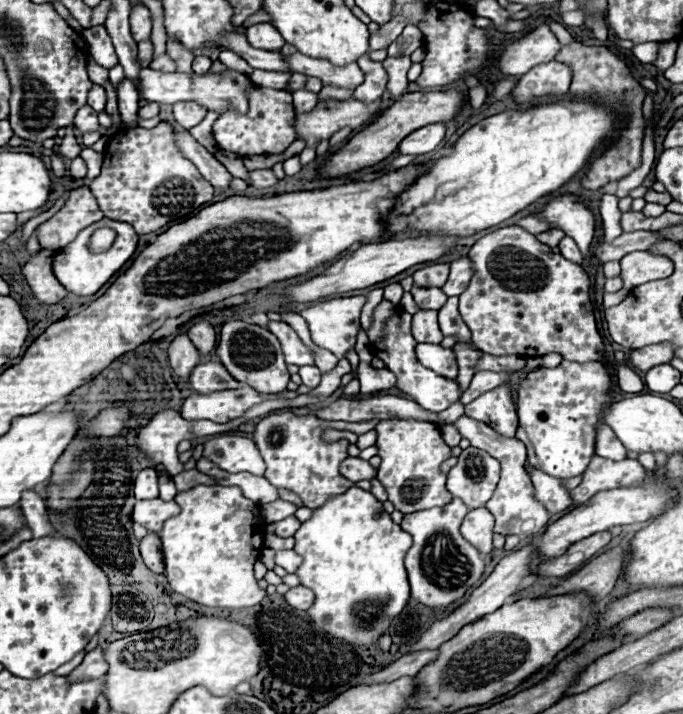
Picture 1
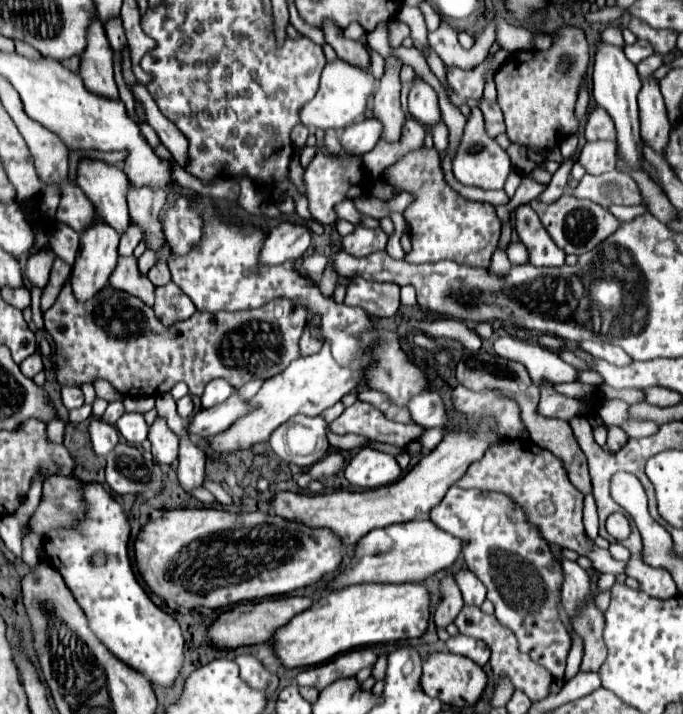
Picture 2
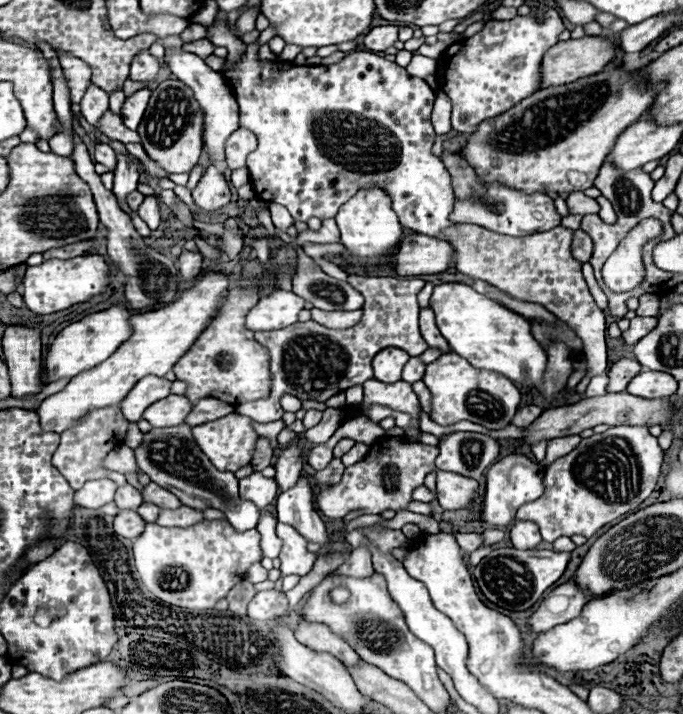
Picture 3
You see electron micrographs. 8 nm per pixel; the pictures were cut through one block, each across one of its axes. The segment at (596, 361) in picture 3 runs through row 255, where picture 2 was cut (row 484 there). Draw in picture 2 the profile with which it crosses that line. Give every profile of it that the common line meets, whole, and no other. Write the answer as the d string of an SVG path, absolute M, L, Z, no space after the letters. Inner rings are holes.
M502 440L502 444L496 444L490 448L482 460L474 462L466 474L462 476L462 482L458 482L460 488L478 488L478 490L494 490L500 494L506 494L512 498L514 504L518 504L526 520L536 526L542 534L544 540L550 544L558 544L562 548L570 548L578 552L580 556L586 556L592 560L592 566L598 572L612 572L612 574L626 574L628 562L614 560L612 554L604 548L598 548L584 532L582 526L582 510L584 510L584 496L578 492L564 468L562 462L552 454L538 448L534 442L524 442L522 440Z

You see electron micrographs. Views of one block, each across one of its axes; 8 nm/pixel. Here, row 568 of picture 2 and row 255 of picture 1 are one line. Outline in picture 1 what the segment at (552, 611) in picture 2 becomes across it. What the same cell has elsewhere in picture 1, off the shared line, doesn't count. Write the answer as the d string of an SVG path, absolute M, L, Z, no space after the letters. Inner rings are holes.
M520 226L500 228L480 238L468 252L474 266L474 276L466 292L460 294L460 314L472 330L472 342L492 356L526 356L536 358L550 352L562 354L572 362L598 362L604 356L604 342L596 328L594 306L590 300L588 274L580 264L566 260L562 254L554 254L550 246L540 244L534 234L528 234Z

